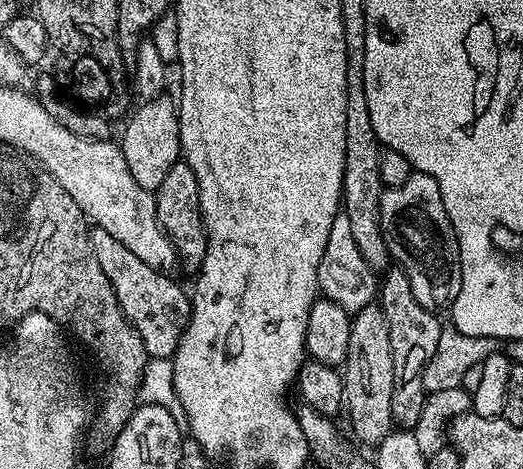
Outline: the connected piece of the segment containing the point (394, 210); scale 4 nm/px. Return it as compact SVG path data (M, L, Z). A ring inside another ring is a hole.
M411 172L404 184L383 189L380 228L391 259L401 266L408 276L408 284L412 284L412 296L424 308L445 311L460 292L462 265L456 232L440 196L440 184L432 176Z

